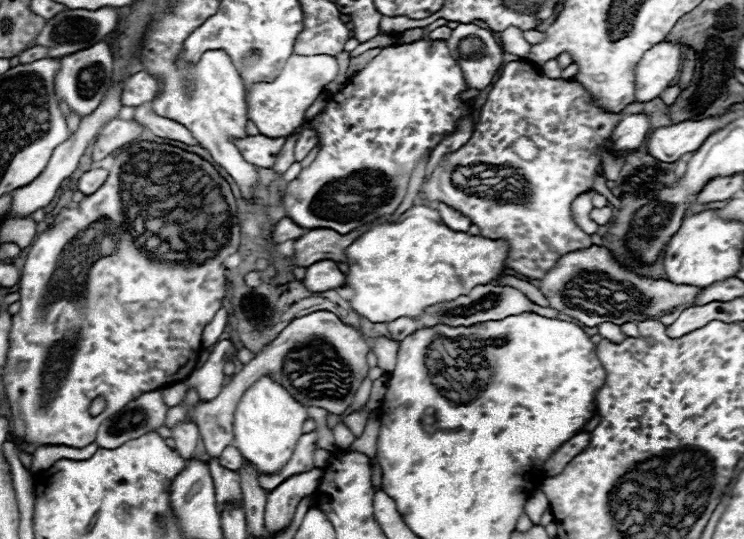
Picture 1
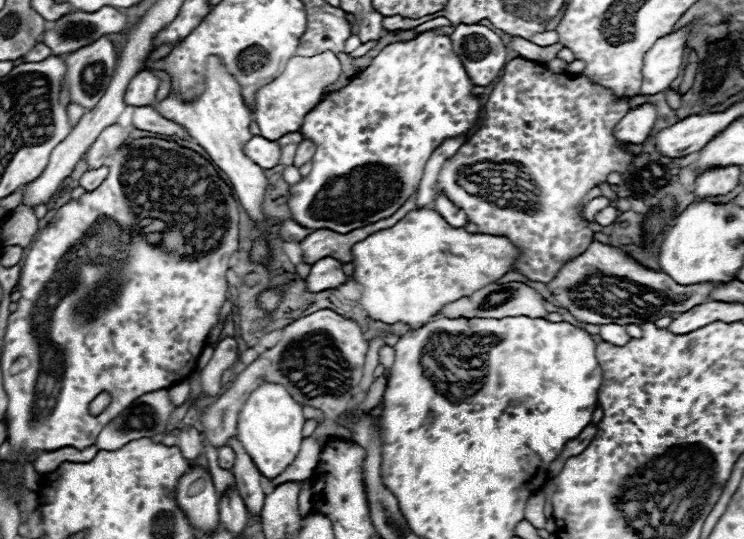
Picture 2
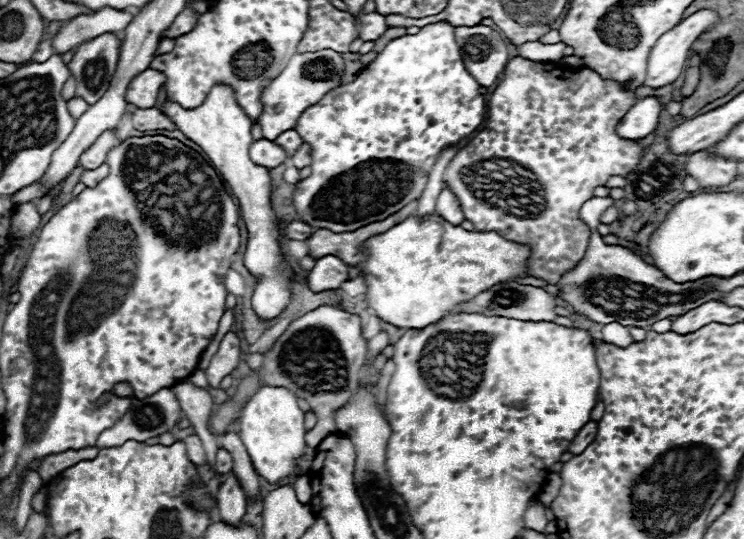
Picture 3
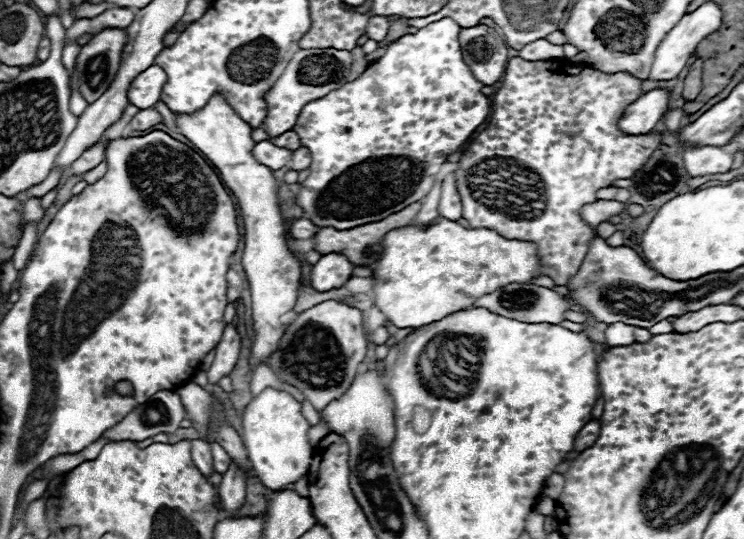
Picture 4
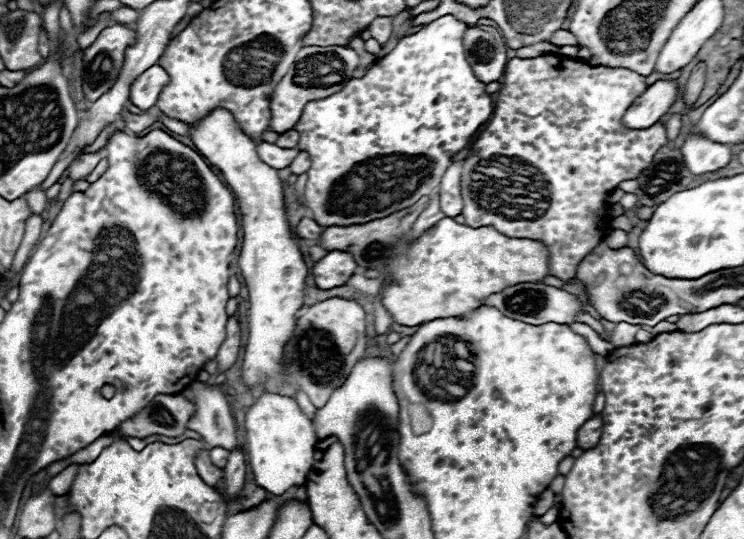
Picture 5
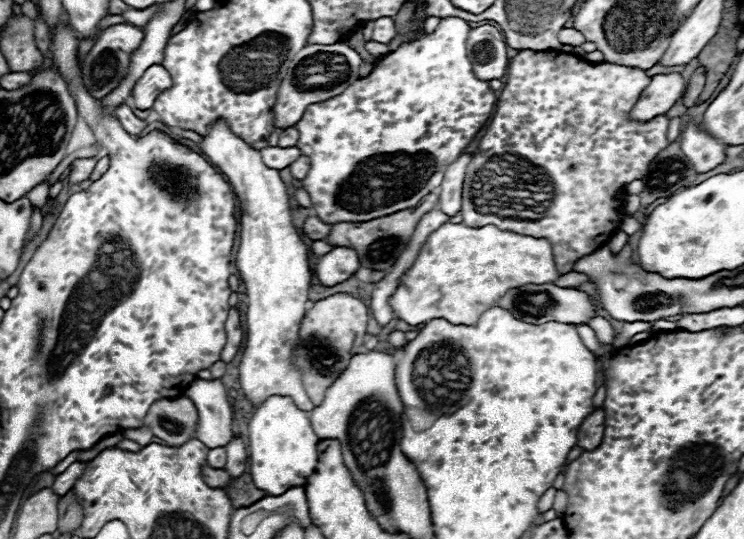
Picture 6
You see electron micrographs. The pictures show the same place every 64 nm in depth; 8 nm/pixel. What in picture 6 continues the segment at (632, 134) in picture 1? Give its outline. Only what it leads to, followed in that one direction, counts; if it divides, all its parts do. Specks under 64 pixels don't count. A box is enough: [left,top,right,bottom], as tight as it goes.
[630,74,686,122]

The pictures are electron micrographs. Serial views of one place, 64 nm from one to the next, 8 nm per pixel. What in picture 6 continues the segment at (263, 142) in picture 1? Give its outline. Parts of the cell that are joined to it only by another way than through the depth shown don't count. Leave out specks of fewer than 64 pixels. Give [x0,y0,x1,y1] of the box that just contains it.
[260,146,302,170]

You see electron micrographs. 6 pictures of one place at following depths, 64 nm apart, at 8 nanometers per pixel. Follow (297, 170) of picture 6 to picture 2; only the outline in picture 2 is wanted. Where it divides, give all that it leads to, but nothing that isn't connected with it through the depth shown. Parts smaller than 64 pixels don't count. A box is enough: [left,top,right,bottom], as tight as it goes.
[294,138,316,166]

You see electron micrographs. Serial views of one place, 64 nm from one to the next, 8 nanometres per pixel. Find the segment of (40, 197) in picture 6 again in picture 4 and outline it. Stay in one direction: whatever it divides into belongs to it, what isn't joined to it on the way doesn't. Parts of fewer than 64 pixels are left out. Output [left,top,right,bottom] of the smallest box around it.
[24,198,44,224]

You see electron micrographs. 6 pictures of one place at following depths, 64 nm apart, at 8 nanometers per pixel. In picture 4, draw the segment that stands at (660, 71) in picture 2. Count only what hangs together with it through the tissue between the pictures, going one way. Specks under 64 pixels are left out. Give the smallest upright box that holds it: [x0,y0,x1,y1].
[648,2,722,80]

